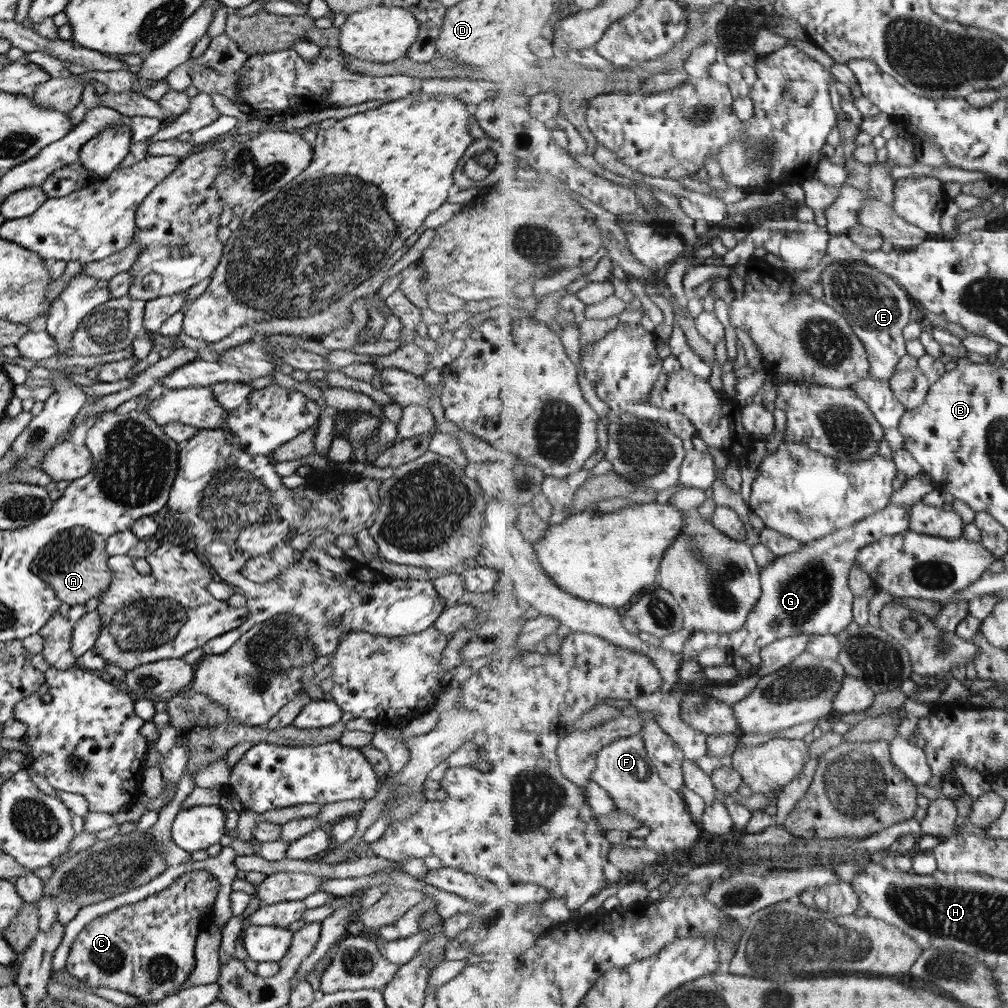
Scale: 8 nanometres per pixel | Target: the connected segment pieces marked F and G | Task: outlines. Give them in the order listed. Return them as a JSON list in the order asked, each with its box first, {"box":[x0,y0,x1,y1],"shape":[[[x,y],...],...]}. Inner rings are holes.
[{"box":[592,735,703,854],"shape":[[[641,735],[627,736],[627,738],[615,740],[615,742],[611,742],[609,746],[605,746],[598,754],[592,781],[603,788],[603,790],[613,798],[613,802],[615,802],[615,806],[619,811],[625,811],[626,814],[650,828],[651,831],[649,835],[647,835],[642,842],[644,846],[655,850],[659,854],[671,853],[674,850],[694,846],[703,829],[693,820],[693,816],[691,816],[690,819],[688,804],[680,792],[671,790],[671,788],[659,778],[657,768],[655,768],[653,760],[651,760],[649,754],[647,754],[645,740],[641,737]]]},{"box":[682,503,911,660],"shape":[[[889,503],[876,515],[845,527],[827,536],[804,543],[793,554],[775,557],[775,560],[761,568],[762,595],[760,602],[750,612],[743,628],[732,633],[696,632],[685,643],[682,655],[685,660],[696,660],[698,652],[706,648],[724,648],[731,657],[760,654],[766,646],[787,637],[805,633],[837,635],[853,622],[853,598],[855,596],[849,579],[860,550],[877,542],[884,536],[900,535],[911,527],[909,503]],[[778,620],[780,625],[773,626]]]}]

